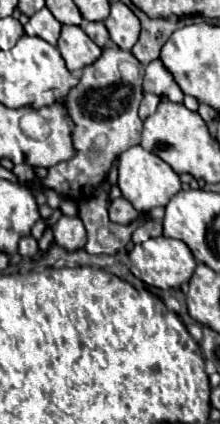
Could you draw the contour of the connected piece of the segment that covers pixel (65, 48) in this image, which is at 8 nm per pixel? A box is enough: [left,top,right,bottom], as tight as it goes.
[57,24,101,72]

